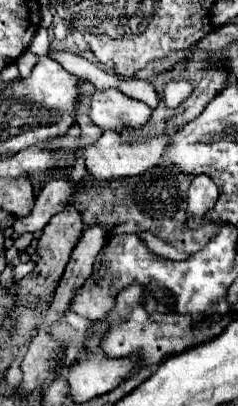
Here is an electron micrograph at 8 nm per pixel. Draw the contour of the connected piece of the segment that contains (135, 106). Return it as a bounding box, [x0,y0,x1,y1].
[89,90,151,132]

